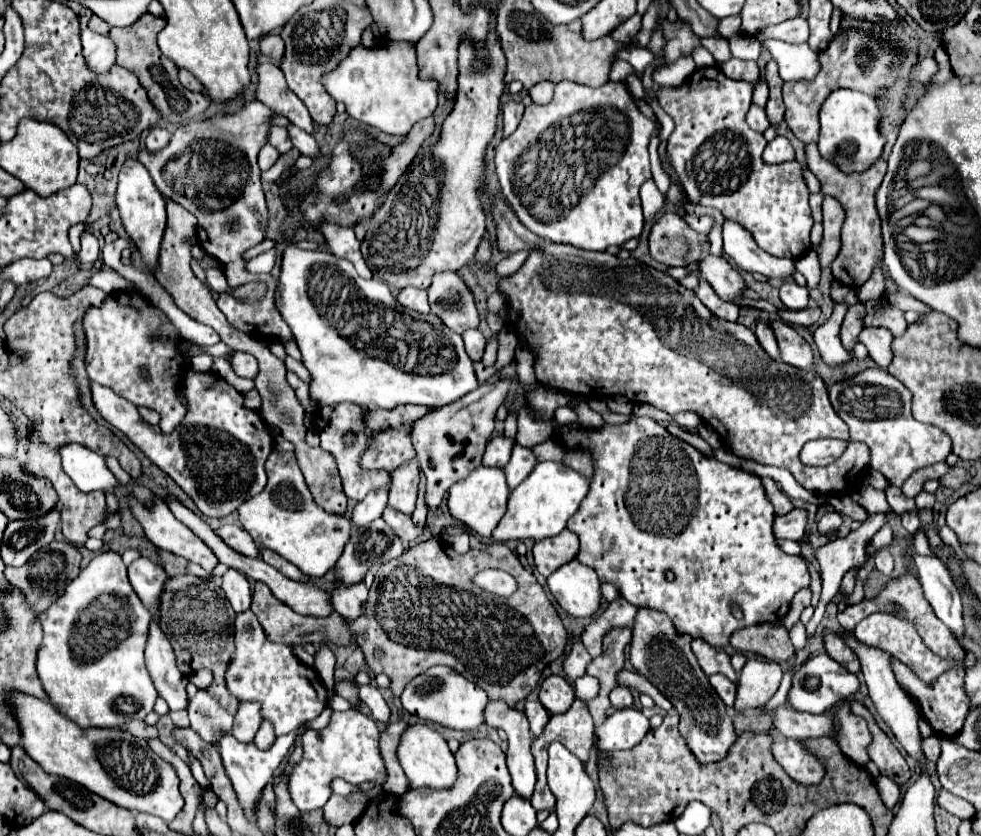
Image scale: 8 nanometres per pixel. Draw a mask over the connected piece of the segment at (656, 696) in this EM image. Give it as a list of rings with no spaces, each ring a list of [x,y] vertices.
[[[623,669],[618,673],[617,680],[622,686],[635,688],[640,694],[649,695],[649,697],[655,701],[655,705],[661,707],[663,711],[669,711],[669,709],[673,707],[673,705],[639,673]]]

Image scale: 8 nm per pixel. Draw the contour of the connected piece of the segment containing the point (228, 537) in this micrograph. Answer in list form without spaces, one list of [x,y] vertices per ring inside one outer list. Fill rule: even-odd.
[[[223,525],[221,529],[217,529],[217,535],[235,551],[247,555],[247,557],[261,557],[261,551],[257,547],[257,543],[251,539],[251,535],[237,525]]]

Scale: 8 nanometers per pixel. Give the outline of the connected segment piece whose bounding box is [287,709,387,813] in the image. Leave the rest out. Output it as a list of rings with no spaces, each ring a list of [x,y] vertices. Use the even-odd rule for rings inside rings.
[[[335,711],[331,715],[331,721],[321,731],[305,731],[303,733],[303,759],[289,775],[289,795],[299,809],[299,813],[319,809],[327,803],[331,789],[329,783],[333,777],[341,777],[353,785],[359,785],[363,781],[371,781],[377,787],[381,787],[387,779],[387,769],[381,757],[379,749],[379,729],[377,723],[369,717],[365,717],[359,711]]]

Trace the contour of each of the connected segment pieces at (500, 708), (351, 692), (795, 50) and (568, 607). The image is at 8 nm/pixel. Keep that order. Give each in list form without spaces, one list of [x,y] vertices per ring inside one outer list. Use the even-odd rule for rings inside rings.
[[[489,703],[483,711],[483,723],[489,727],[499,727],[509,737],[509,757],[507,767],[511,773],[513,789],[519,797],[531,799],[535,785],[535,763],[531,755],[533,733],[523,713],[505,707],[505,703]]]
[[[341,681],[341,683],[337,683],[337,685],[335,685],[335,691],[337,691],[341,697],[345,697],[345,699],[349,699],[349,701],[355,701],[355,703],[357,703],[357,685],[355,685],[355,683]]]
[[[767,39],[763,45],[771,51],[771,57],[779,65],[779,75],[783,81],[809,81],[818,73],[820,65],[818,53],[807,43],[785,43]]]
[[[577,559],[561,565],[549,579],[551,595],[573,617],[591,617],[601,607],[601,583],[597,573]]]

